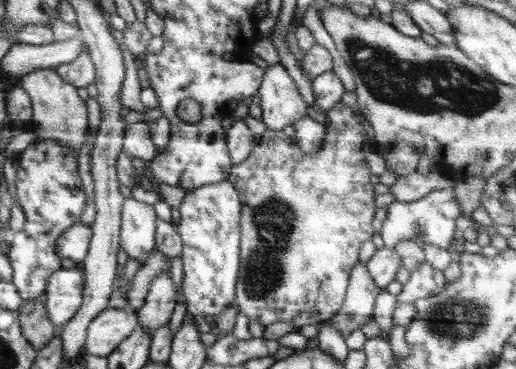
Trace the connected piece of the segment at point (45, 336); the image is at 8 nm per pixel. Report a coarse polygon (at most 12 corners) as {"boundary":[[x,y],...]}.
{"boundary":[[45,295],[23,300],[21,328],[37,350],[54,338]]}

